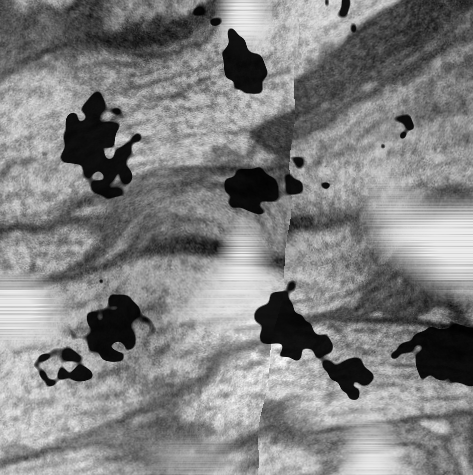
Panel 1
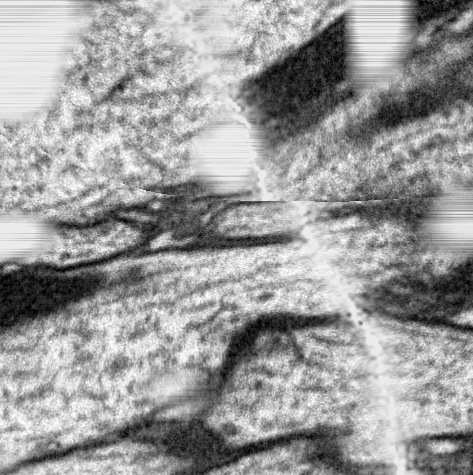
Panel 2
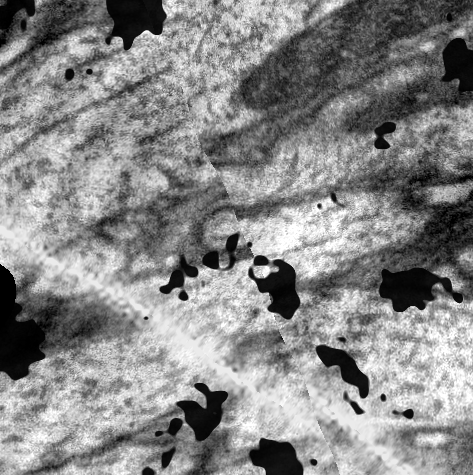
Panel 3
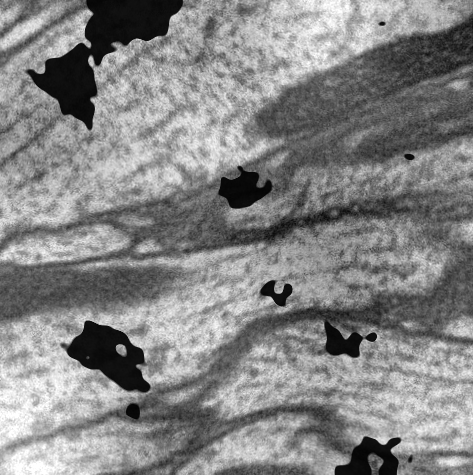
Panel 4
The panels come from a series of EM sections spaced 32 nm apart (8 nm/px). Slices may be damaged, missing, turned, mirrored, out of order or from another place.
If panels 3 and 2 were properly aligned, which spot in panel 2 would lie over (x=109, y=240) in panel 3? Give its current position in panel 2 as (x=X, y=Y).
(x=134, y=223)

